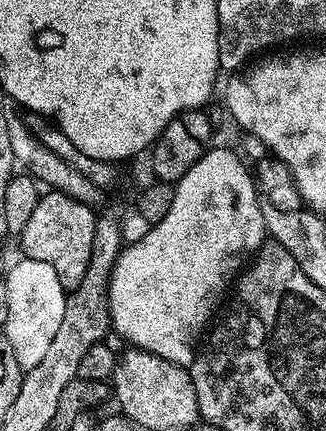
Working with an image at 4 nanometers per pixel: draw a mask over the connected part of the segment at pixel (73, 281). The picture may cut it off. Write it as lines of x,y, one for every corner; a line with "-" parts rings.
51,189
41,194
34,214
26,229
18,237
18,243
25,256
34,261
46,261
46,265
54,265
54,273
58,273
58,281
62,281
65,292
73,291
86,274
86,265
90,265
90,253
94,249
94,229
97,212
87,203
78,201
61,191

